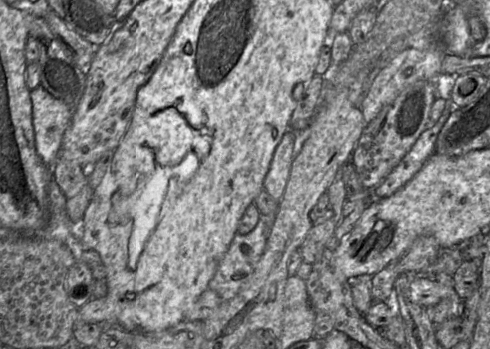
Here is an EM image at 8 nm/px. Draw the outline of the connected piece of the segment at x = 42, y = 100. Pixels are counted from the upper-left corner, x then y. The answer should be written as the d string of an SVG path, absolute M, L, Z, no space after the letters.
M40 85L30 90L30 98L35 148L44 164L51 167L59 157L63 135L74 112Z

